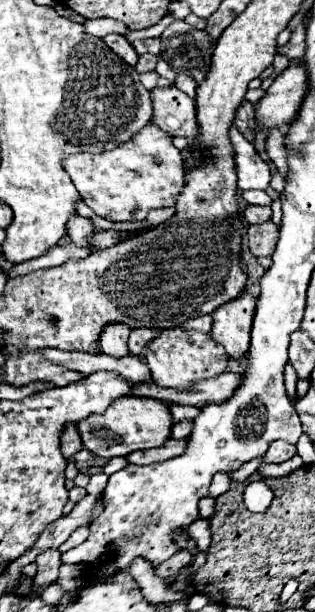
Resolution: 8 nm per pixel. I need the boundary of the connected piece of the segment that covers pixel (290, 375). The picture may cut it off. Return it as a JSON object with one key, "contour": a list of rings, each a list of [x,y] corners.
{"contour":[[[290,361],[286,363],[286,369],[284,369],[284,381],[286,381],[286,391],[288,391],[290,399],[296,401],[296,381],[298,381],[298,375],[296,375],[296,371],[294,371]]]}

